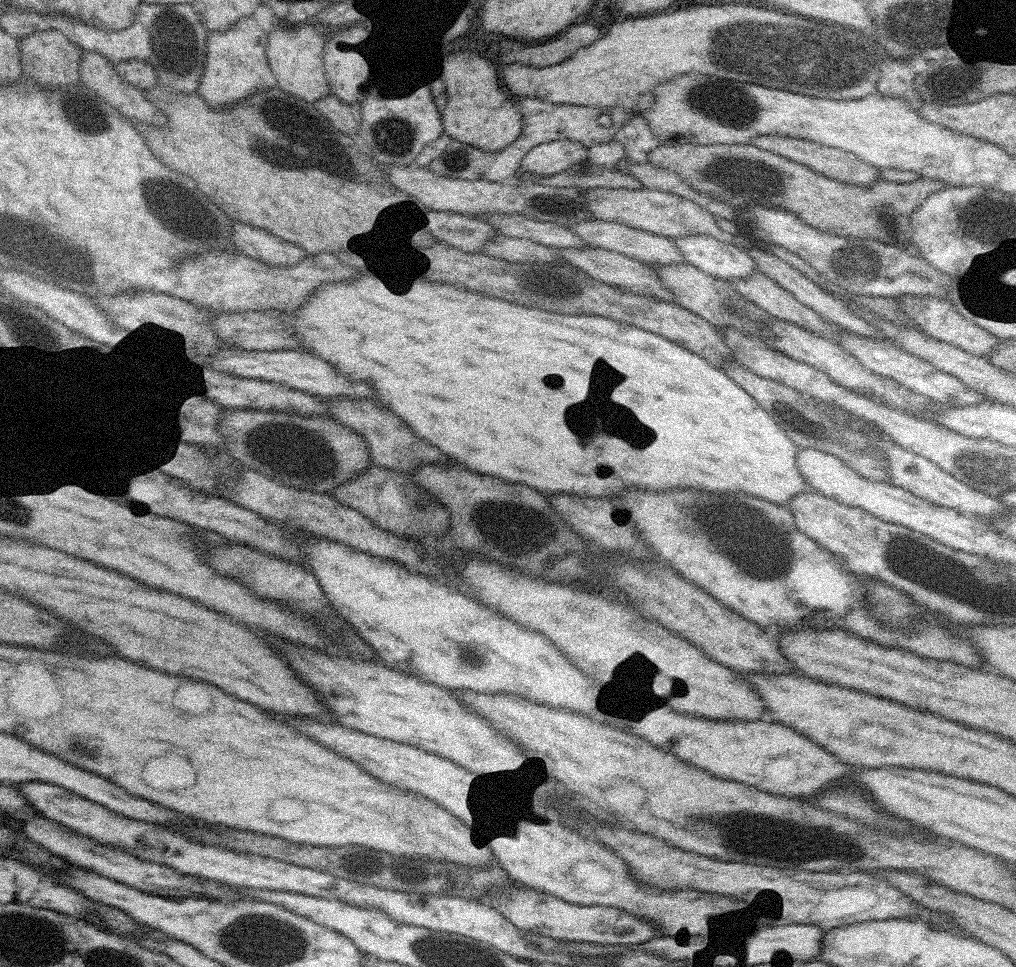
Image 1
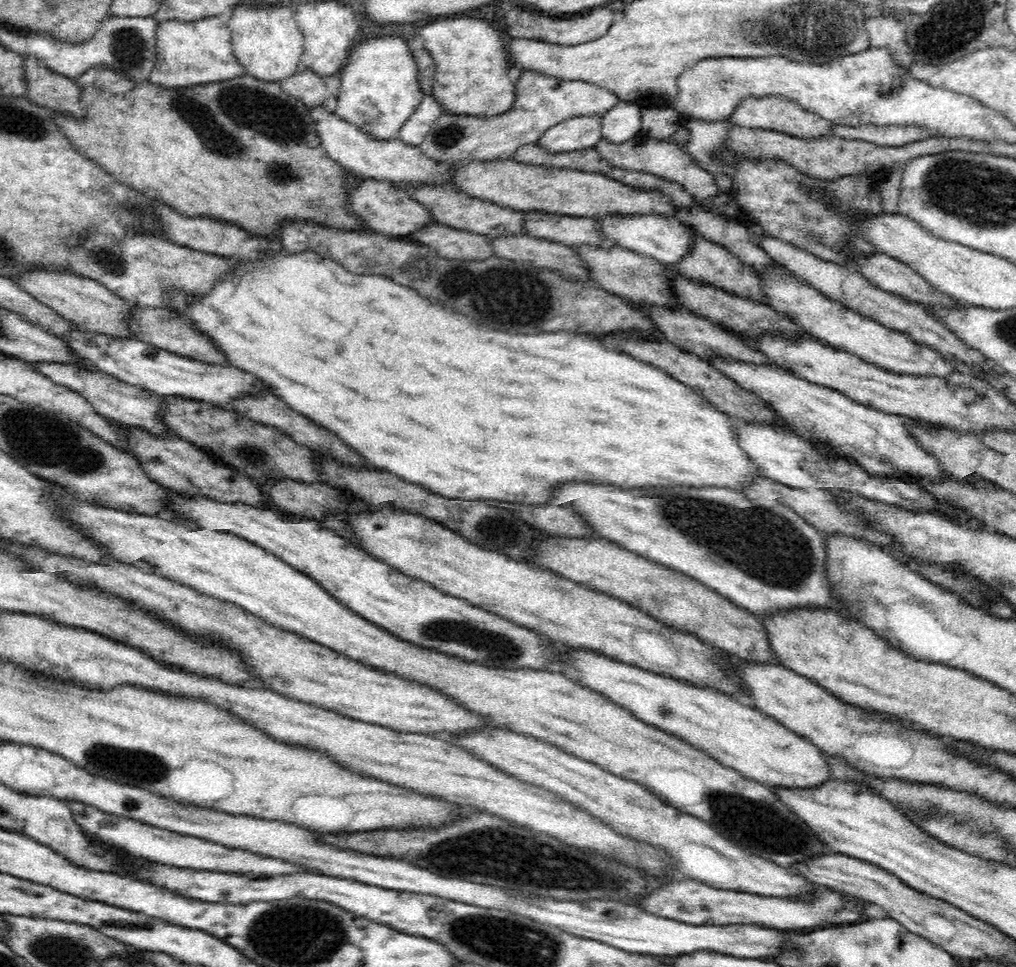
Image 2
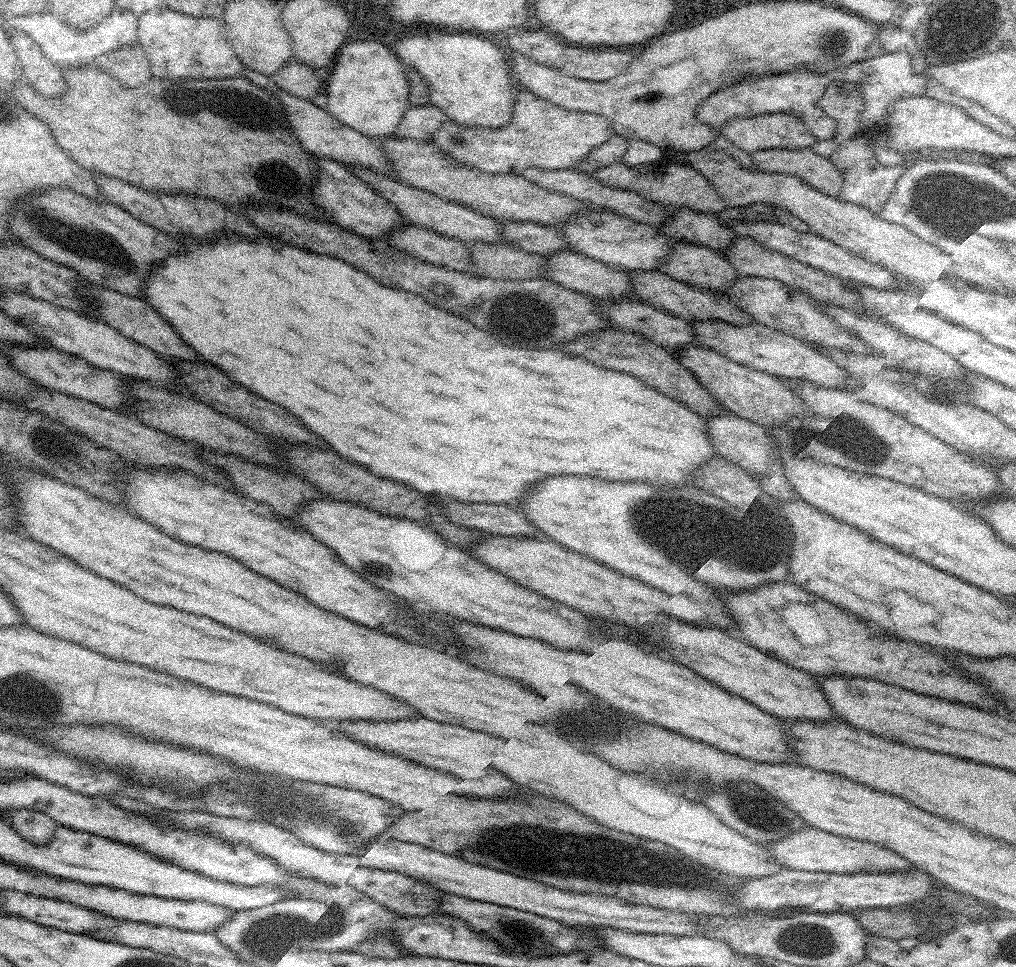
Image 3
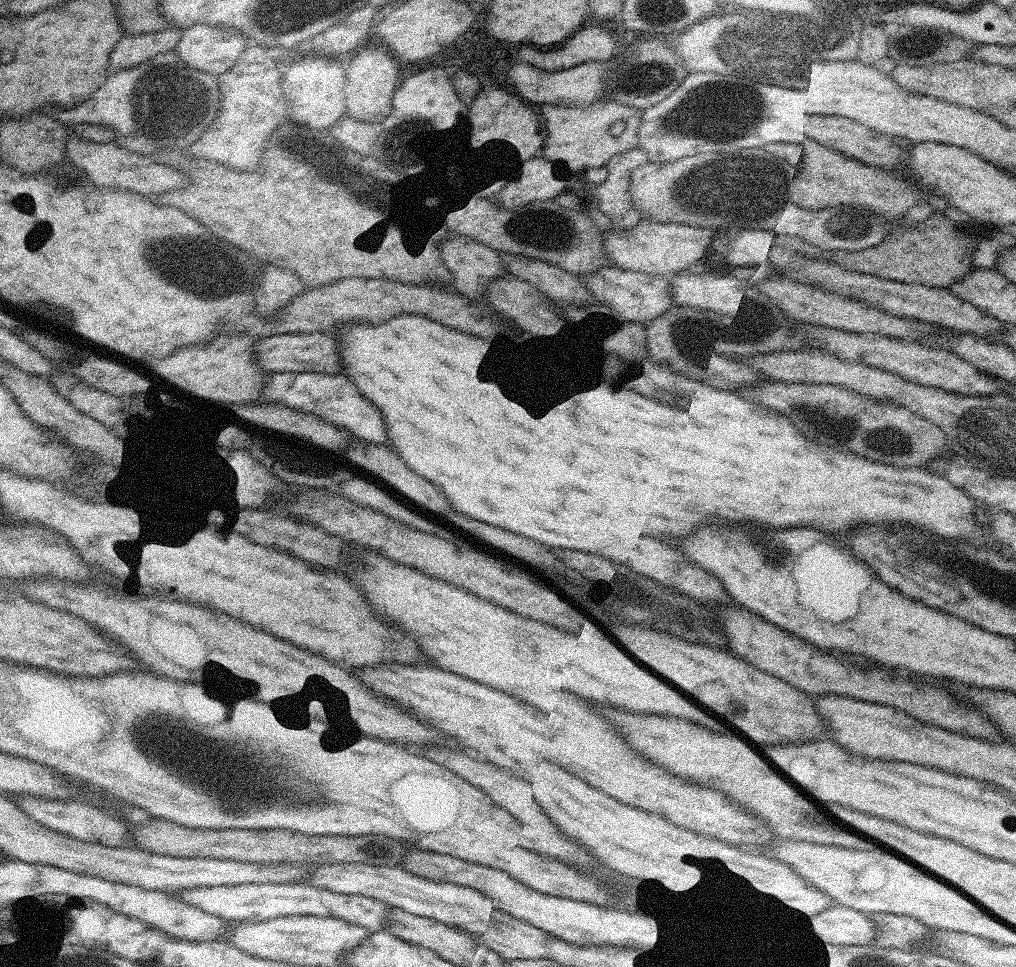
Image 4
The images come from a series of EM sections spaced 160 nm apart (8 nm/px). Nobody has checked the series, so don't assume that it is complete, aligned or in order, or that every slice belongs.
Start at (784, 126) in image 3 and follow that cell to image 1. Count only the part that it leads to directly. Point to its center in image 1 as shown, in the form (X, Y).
(839, 165)

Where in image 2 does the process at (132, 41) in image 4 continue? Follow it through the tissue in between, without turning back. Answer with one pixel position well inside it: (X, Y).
(144, 0)

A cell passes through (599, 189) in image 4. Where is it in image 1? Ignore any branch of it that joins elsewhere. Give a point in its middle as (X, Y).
(637, 137)

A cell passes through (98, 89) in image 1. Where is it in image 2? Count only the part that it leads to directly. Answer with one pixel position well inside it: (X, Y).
(45, 88)

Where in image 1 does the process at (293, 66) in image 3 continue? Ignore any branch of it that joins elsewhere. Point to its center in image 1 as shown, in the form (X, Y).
(338, 113)

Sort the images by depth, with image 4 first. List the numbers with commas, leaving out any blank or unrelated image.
4, 1, 2, 3

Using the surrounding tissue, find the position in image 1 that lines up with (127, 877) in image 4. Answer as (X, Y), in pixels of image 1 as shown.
(72, 846)

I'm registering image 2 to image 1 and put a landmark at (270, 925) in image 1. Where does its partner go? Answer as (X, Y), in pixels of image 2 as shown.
(301, 921)

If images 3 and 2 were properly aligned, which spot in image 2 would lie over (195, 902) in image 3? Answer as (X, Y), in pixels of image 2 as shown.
(214, 898)

